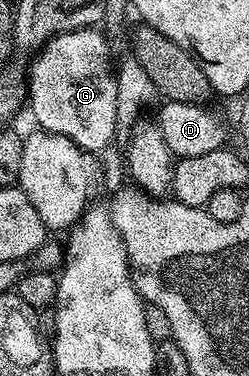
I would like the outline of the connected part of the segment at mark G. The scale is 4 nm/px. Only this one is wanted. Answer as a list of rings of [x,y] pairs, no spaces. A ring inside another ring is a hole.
[[[69,28],[61,33],[55,34],[53,38],[49,38],[43,46],[35,51],[36,59],[32,62],[32,67],[27,67],[26,70],[26,106],[27,109],[32,109],[32,114],[36,117],[36,126],[41,131],[48,131],[58,136],[64,136],[68,140],[72,140],[78,148],[91,152],[101,152],[113,145],[112,137],[118,131],[118,84],[116,83],[116,70],[114,62],[112,66],[112,54],[108,51],[110,46],[109,39],[105,38],[103,33],[96,28]]]

